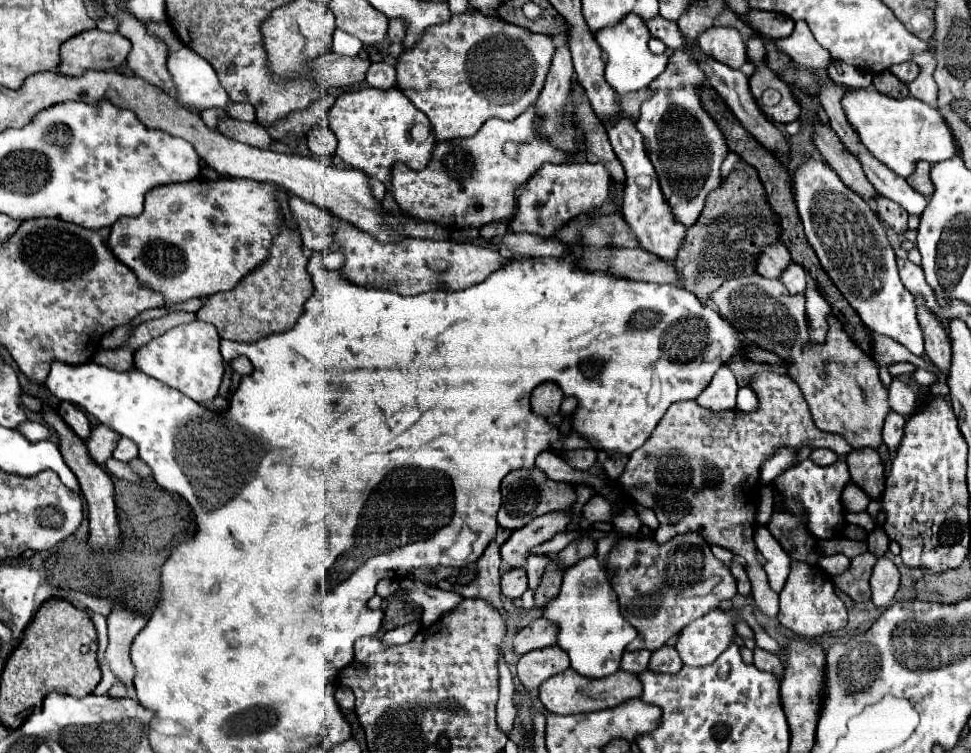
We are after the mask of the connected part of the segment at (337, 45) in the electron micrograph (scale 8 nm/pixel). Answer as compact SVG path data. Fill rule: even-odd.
M335 30L335 34L333 34L333 52L335 54L357 56L361 48L363 48L363 42L359 38L353 38L345 30Z

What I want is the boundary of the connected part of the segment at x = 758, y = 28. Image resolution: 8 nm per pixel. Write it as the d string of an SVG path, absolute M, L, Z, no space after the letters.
M751 10L751 14L747 14L747 20L743 20L743 22L745 24L751 22L751 28L755 32L759 32L763 36L767 34L773 40L787 38L795 28L795 22L789 16L775 14L775 12L759 12L759 10Z

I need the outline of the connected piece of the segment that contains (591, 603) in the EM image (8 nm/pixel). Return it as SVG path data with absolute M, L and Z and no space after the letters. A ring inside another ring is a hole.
M597 556L583 558L579 564L573 564L565 570L563 590L543 608L543 616L557 624L557 646L565 650L571 658L571 668L589 678L603 678L619 670L621 656L631 640L635 640L637 630L625 622L619 612L617 594L611 586L611 572L607 566L601 568ZM595 580L595 588L587 588L585 582Z

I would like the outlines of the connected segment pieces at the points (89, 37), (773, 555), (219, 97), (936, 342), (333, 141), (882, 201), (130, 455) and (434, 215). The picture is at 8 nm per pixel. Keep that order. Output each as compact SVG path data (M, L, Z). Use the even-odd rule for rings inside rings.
M85 30L61 44L59 74L81 76L85 70L113 70L125 64L131 52L131 42L121 34Z
M766 526L756 527L753 540L758 551L766 559L763 568L767 572L769 586L779 594L789 576L790 556L781 548L781 544L773 538Z
M183 46L167 58L167 68L177 84L177 98L197 110L225 106L229 102L227 92L219 84L213 66Z
M915 294L915 306L917 306L917 320L921 322L921 330L925 334L925 354L943 374L949 374L951 344L947 332L939 322L939 318L933 316L933 312L925 306L923 298L917 294Z
M323 118L317 128L313 128L309 134L307 134L307 144L309 144L310 152L315 156L333 156L335 154L335 148L337 148L337 138L329 126L329 120Z
M881 196L875 202L875 212L881 218L881 222L887 224L887 226L891 226L897 234L903 234L907 230L907 212L901 206L893 204L891 200L887 200L887 198Z
M121 438L115 452L113 452L113 458L123 460L123 462L137 458L137 444L133 444L133 440L129 440L129 438Z
M529 106L515 120L487 120L475 136L453 138L453 142L437 142L431 160L425 168L413 170L397 164L391 170L389 192L399 208L423 222L437 222L445 230L455 228L481 228L495 220L509 220L515 214L515 194L541 164L565 164L573 158L581 160L575 152L563 152L537 130L537 110Z

